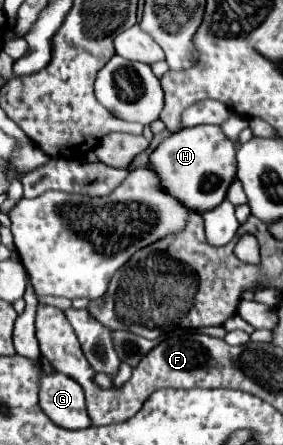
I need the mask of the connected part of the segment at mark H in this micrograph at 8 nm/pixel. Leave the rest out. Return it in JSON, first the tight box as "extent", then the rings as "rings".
{"extent":[149,126,237,214],"rings":[[[193,126],[193,128],[183,128],[171,136],[167,136],[149,156],[149,168],[157,174],[161,188],[173,196],[181,206],[185,206],[191,212],[203,214],[207,210],[213,210],[227,194],[229,184],[235,178],[237,172],[237,162],[235,162],[235,148],[233,142],[223,134],[221,126]]]}

